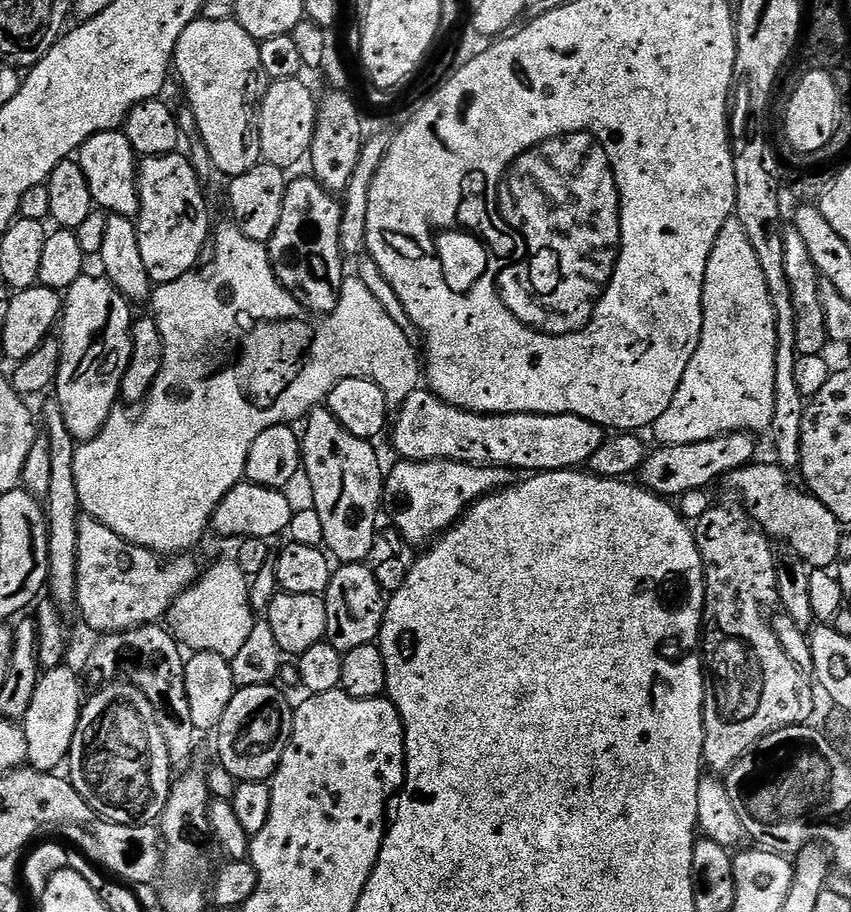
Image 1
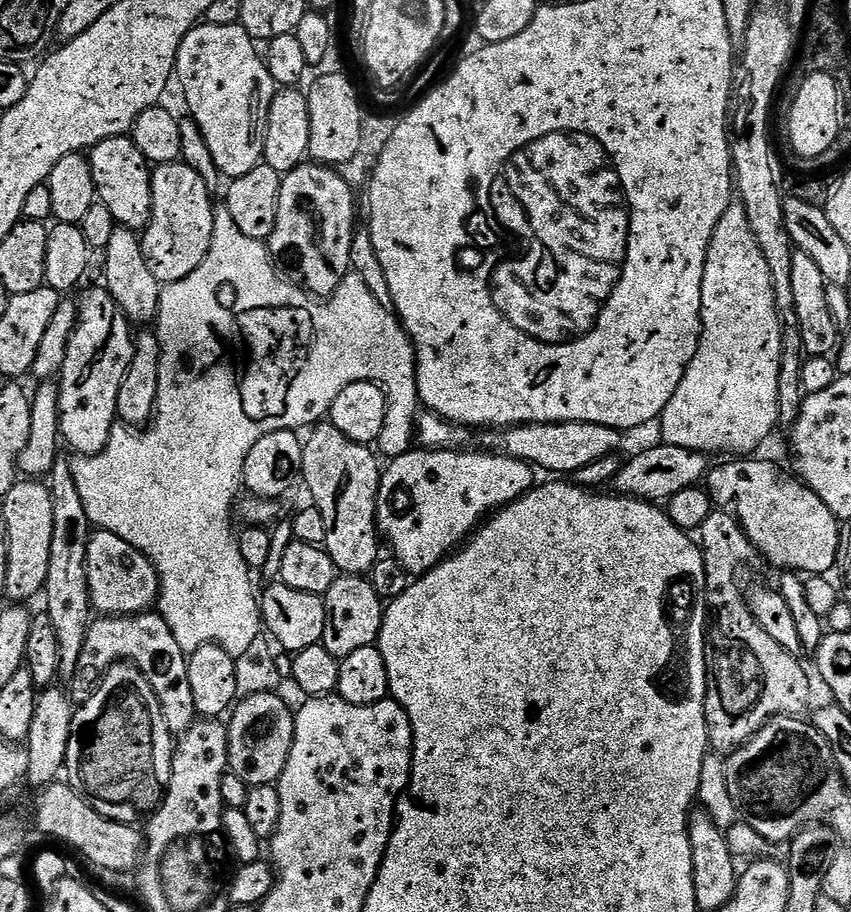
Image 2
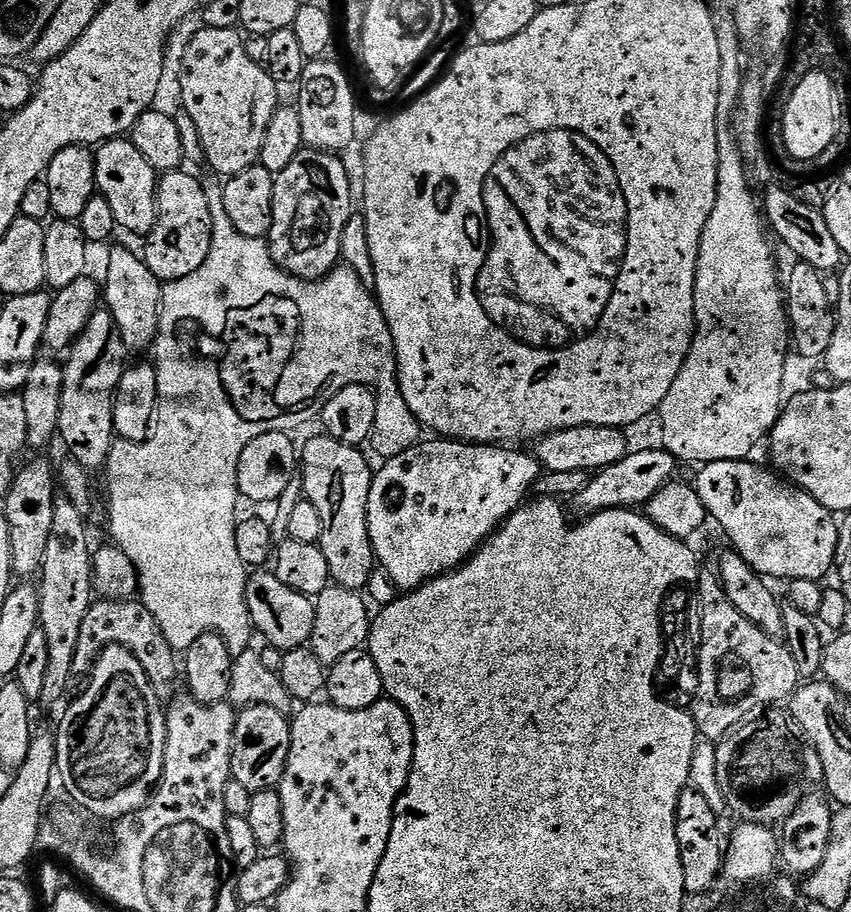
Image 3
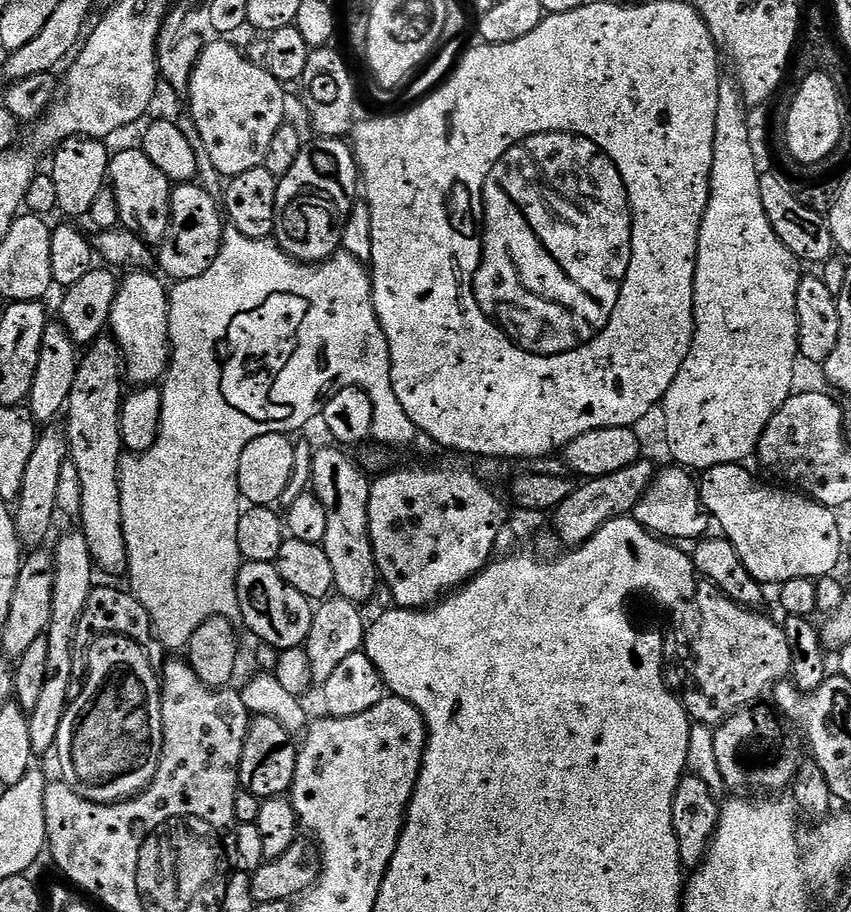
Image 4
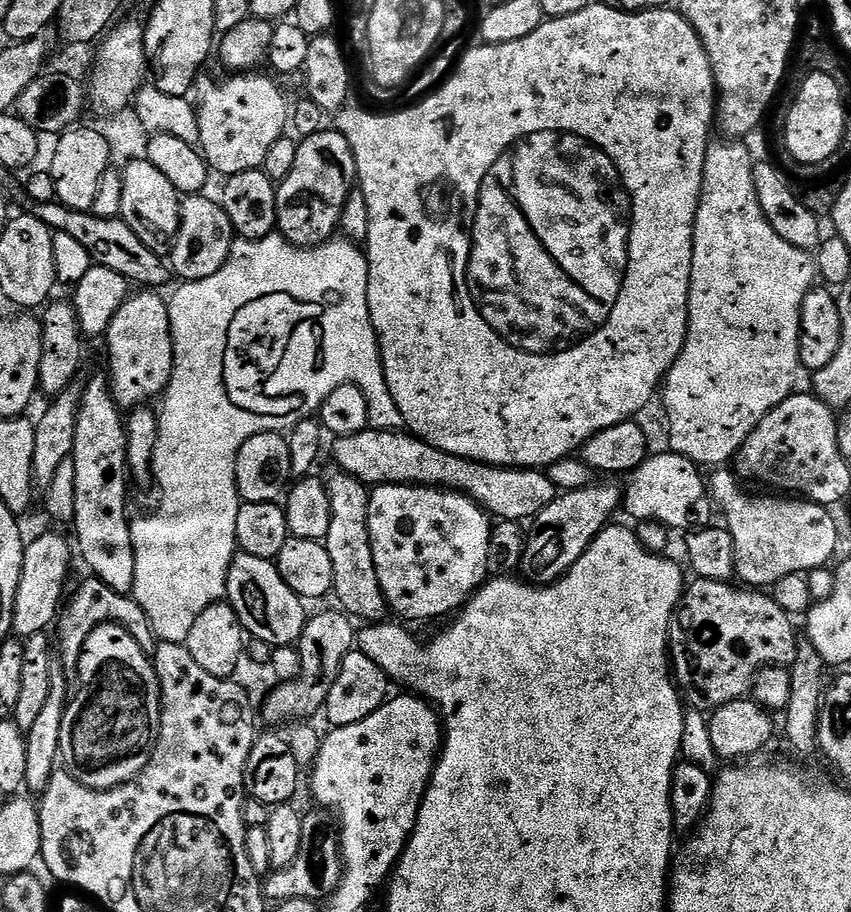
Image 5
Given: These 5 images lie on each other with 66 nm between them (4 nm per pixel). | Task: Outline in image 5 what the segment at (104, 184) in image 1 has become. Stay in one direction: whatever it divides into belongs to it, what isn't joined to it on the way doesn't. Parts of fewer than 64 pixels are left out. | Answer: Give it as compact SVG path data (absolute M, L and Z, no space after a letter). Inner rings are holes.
M147 158L140 160L132 160L125 163L122 168L122 210L119 219L126 222L126 226L130 226L130 230L134 230L134 234L138 234L138 238L142 238L142 242L146 246L150 246L150 250L164 254L171 249L172 243L176 240L176 235L180 229L180 205L182 203L182 194L172 185L161 172L157 170Z

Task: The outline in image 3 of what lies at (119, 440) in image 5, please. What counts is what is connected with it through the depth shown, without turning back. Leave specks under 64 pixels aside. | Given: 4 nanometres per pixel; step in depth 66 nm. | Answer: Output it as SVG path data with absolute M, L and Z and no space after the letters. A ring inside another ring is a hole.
M98 310L92 315L92 321L67 353L58 436L68 443L72 451L69 452L71 459L83 468L103 469L108 463L116 436L112 403L115 402L116 387L126 369L124 359L127 356L130 356L129 349L125 348L122 334L112 313L107 310Z

